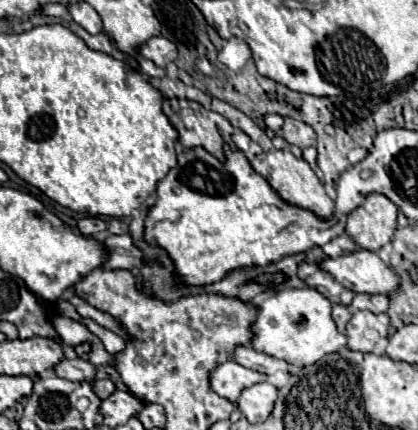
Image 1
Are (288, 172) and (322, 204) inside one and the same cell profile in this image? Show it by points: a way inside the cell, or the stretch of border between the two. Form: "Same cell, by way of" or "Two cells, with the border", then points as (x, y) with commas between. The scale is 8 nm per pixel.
Same cell, by way of (300, 194)

